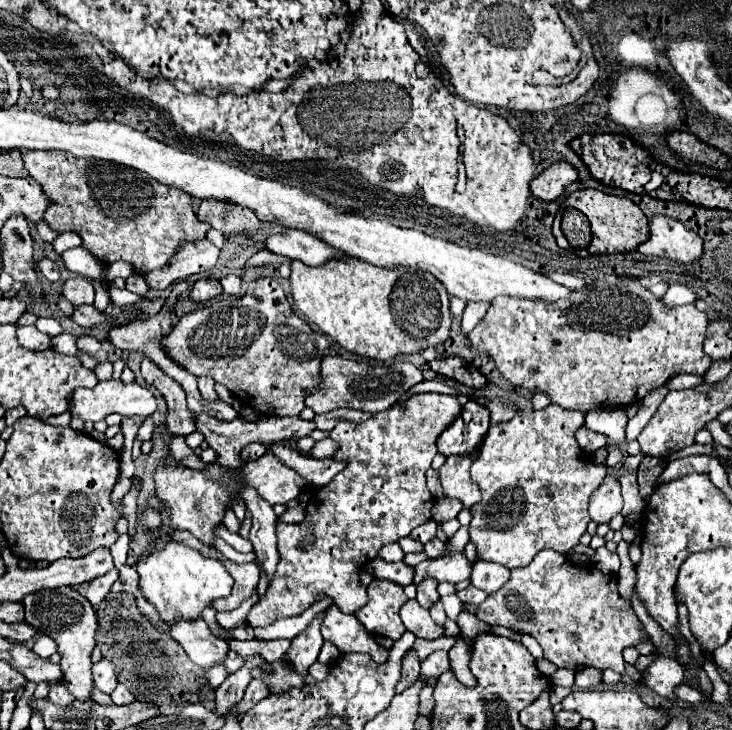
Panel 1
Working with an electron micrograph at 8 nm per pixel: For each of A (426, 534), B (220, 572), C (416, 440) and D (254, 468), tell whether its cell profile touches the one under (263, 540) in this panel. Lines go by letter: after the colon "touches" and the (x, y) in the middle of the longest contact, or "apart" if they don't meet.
A: apart
B: apart
C: touches (277, 550)
D: touches (259, 495)

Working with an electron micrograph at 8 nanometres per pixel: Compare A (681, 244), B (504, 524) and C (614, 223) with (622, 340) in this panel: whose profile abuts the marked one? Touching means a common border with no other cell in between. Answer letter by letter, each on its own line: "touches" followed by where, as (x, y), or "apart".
A: apart
B: touches (568, 409)
C: apart

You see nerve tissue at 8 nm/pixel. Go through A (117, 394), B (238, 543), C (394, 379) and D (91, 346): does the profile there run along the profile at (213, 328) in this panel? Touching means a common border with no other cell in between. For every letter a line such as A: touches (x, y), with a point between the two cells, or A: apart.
A: apart
B: apart
C: touches (320, 380)
D: apart

